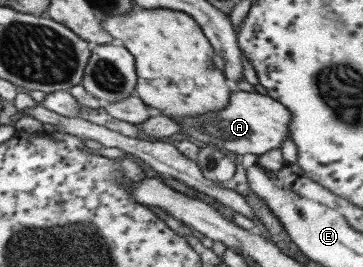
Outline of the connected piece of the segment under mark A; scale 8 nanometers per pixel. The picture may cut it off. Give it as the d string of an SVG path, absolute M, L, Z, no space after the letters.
M230 91L227 107L223 110L207 111L199 116L183 116L173 119L181 130L181 135L189 135L197 141L211 143L218 148L232 152L235 155L252 153L262 154L273 148L281 149L281 142L289 138L289 120L291 115L285 107L267 95L248 93L245 91Z

